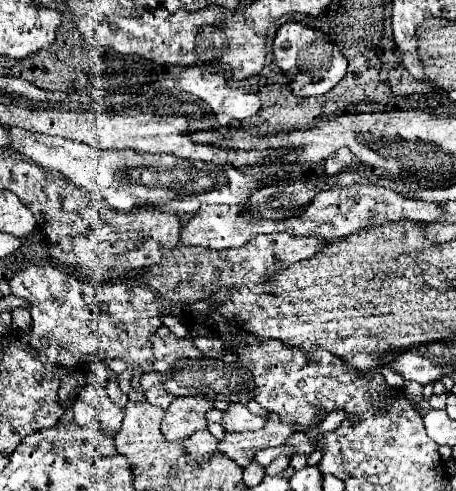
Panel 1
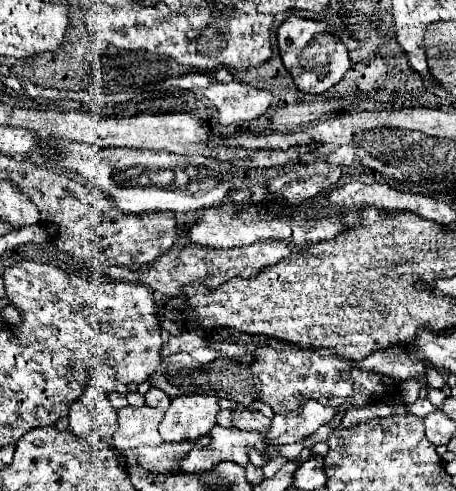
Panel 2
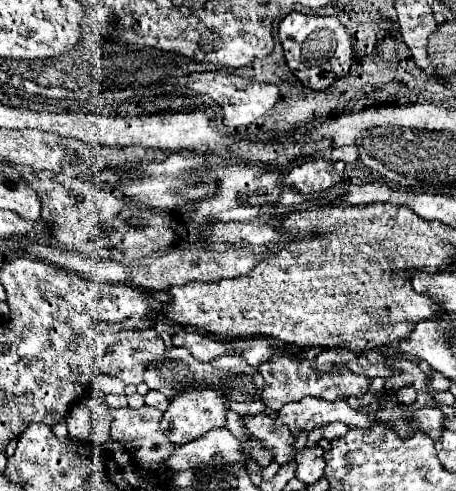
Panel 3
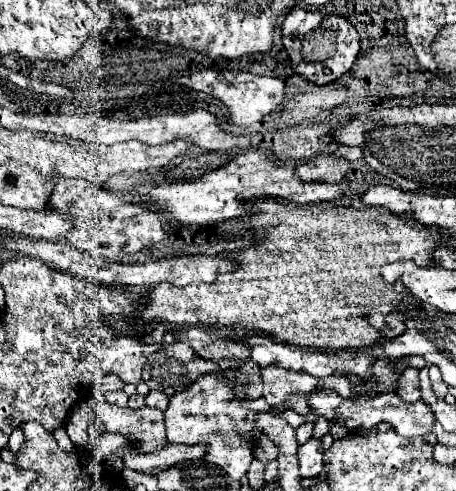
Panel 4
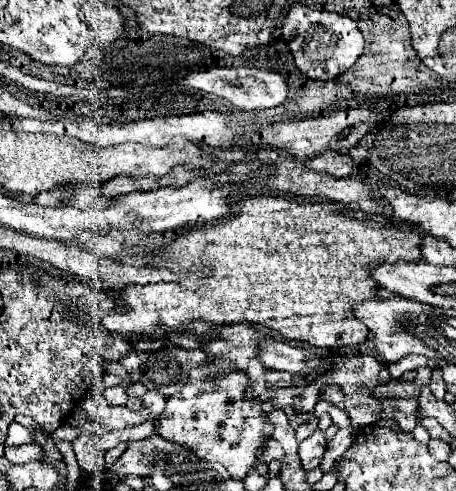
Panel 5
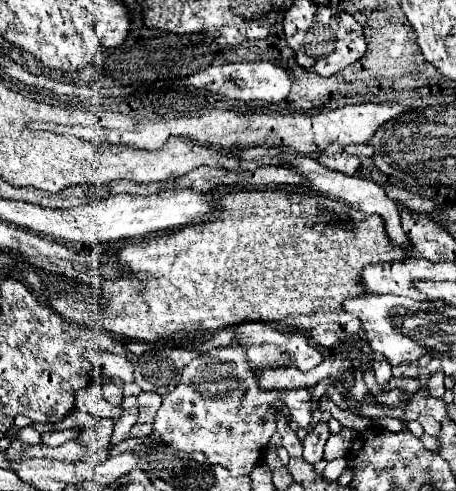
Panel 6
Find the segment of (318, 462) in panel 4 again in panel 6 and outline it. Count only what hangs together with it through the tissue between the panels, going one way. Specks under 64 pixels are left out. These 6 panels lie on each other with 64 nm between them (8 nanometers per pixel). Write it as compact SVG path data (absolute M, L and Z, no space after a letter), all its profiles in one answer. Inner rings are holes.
M318 422L312 432L302 440L304 446L304 460L310 464L316 464L318 460L322 460L322 452L324 452L324 444L330 436L330 428L326 422Z

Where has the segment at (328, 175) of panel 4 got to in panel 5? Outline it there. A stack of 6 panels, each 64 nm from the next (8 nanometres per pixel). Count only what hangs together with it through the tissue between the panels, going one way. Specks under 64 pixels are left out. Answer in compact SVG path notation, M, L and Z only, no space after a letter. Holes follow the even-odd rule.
M328 148L324 154L318 154L316 158L308 160L308 168L318 172L328 172L336 178L346 178L354 170L354 160L342 152Z

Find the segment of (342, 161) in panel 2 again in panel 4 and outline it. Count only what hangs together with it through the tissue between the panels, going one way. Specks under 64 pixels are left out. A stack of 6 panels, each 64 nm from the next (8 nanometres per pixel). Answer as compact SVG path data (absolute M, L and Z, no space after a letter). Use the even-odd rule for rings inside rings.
M340 146L336 152L334 152L336 156L340 156L340 158L346 158L346 160L358 160L358 158L362 158L362 148L350 148L350 146Z

